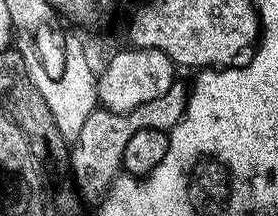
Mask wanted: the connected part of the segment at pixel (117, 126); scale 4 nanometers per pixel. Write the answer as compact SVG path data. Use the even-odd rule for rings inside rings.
M169 90L163 96L159 96L159 100L139 104L139 108L126 114L112 114L104 108L93 109L84 121L77 140L72 143L71 153L67 158L67 163L69 162L70 168L73 169L72 181L82 199L100 199L112 186L114 178L118 177L121 170L123 148L127 148L127 140L135 136L133 126L141 128L141 122L149 122L149 118L165 118L165 114L173 118L173 106L177 106L177 102L181 102L181 90Z

